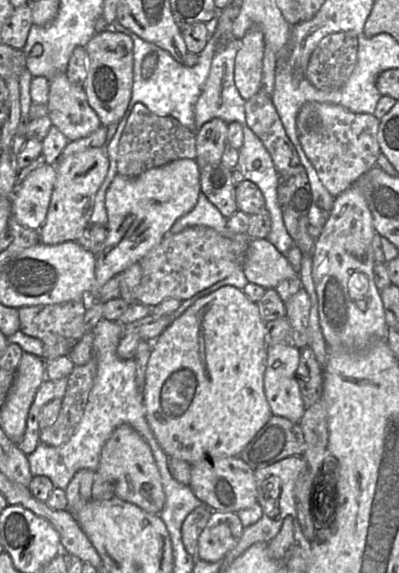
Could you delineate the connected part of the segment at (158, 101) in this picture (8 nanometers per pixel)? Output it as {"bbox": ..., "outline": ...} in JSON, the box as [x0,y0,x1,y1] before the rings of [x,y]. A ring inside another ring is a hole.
{"bbox":[90,20,216,226],"outline":[[[115,20],[112,24],[110,24],[110,28],[117,32],[122,32],[128,35],[133,40],[134,64],[132,97],[123,118],[119,121],[116,133],[107,146],[107,154],[110,161],[110,166],[101,187],[95,196],[94,208],[90,217],[90,225],[98,224],[102,226],[107,226],[108,224],[108,214],[105,203],[106,192],[112,180],[117,174],[118,146],[133,107],[137,103],[142,103],[152,113],[158,116],[171,116],[177,119],[182,125],[187,127],[193,133],[197,133],[194,107],[208,77],[212,58],[216,53],[215,39],[209,38],[205,48],[199,53],[197,63],[194,66],[188,67],[176,61],[173,56],[166,50],[158,47],[154,43],[143,40],[134,32],[122,26],[119,21]],[[151,53],[155,53],[158,56],[157,66],[154,70],[154,73],[151,74],[150,77],[144,77],[142,74],[142,63],[144,58]]]}

